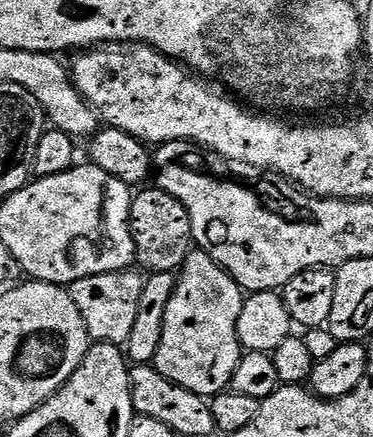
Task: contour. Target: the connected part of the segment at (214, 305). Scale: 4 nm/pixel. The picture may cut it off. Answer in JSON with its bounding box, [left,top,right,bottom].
[152,249,244,397]

